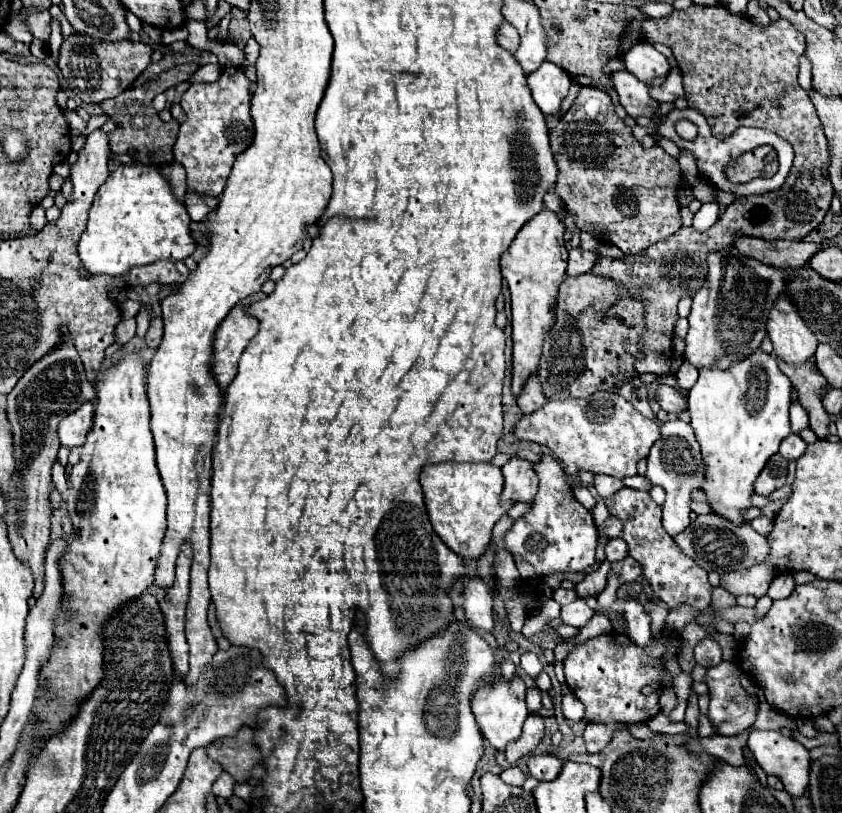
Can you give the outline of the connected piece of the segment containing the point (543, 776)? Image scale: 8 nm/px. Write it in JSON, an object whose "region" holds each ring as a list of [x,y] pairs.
{"region":[[[532,754],[528,760],[528,770],[536,780],[554,780],[562,770],[562,760],[554,754]]]}

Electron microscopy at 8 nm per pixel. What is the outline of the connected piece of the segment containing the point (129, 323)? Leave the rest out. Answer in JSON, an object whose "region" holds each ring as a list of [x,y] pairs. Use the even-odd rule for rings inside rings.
{"region":[[[124,318],[116,326],[115,341],[120,344],[128,343],[136,334],[135,318]]]}

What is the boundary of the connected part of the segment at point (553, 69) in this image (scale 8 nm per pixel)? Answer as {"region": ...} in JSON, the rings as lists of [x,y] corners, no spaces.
{"region":[[[544,62],[528,76],[528,86],[538,108],[544,112],[544,116],[550,116],[560,110],[560,104],[570,88],[570,76],[560,66]]]}

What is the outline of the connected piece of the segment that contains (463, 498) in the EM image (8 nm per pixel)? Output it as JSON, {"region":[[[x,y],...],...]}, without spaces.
{"region":[[[490,462],[428,464],[420,472],[420,484],[432,528],[442,538],[442,542],[462,558],[480,558],[490,546],[490,532],[494,524],[512,506],[512,502],[500,500],[504,486],[500,468],[492,466]]]}

